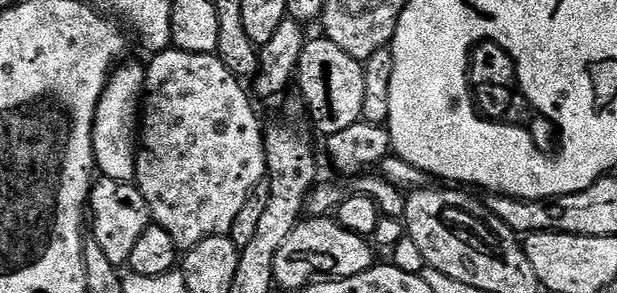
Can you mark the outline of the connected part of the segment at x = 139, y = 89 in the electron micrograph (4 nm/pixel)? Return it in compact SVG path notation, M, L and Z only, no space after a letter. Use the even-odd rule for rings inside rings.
M124 62L108 77L94 118L92 141L100 176L125 182L135 181L138 121L142 116L145 65Z

